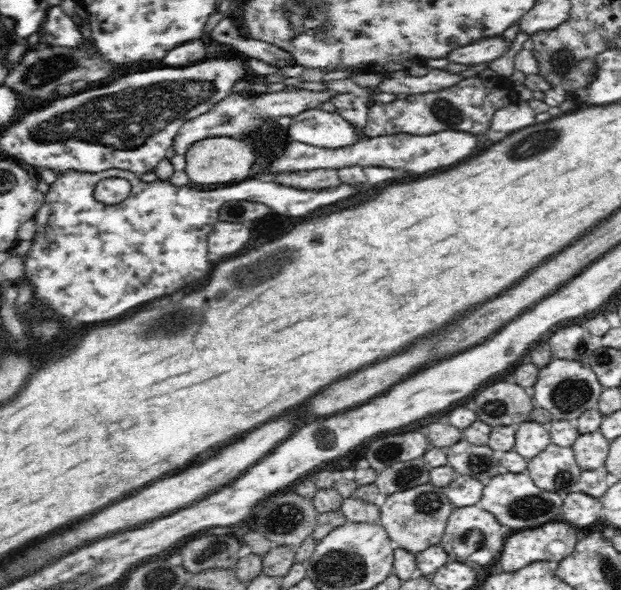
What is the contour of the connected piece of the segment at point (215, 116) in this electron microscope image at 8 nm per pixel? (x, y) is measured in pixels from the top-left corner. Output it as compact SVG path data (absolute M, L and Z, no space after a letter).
M307 89L299 91L280 91L275 93L266 93L261 95L250 95L246 93L231 92L224 100L216 103L216 106L202 114L185 122L173 138L173 144L176 147L176 154L186 154L187 149L195 142L214 137L247 137L256 132L262 132L262 125L276 122L282 116L296 117L302 112L316 109L318 104L328 101L336 94L335 90L314 92Z

